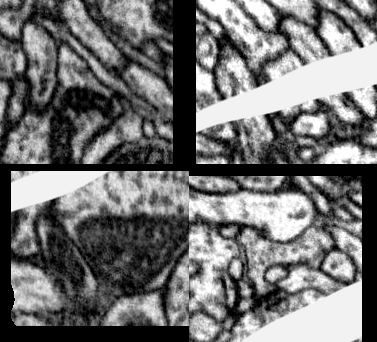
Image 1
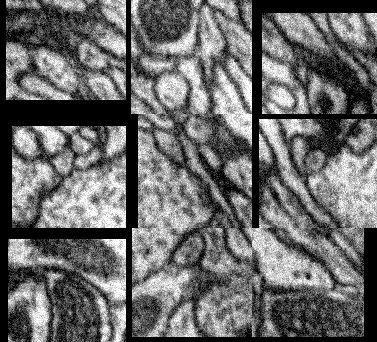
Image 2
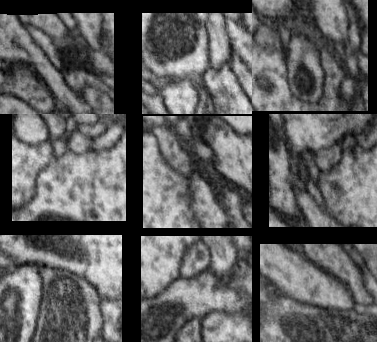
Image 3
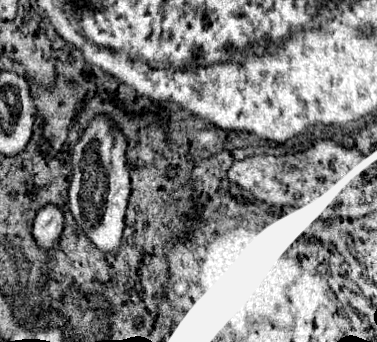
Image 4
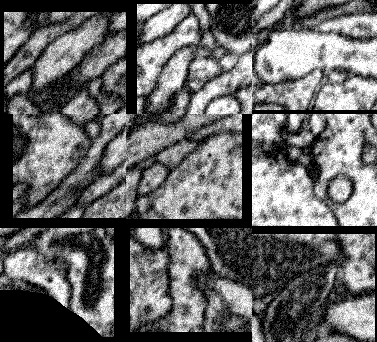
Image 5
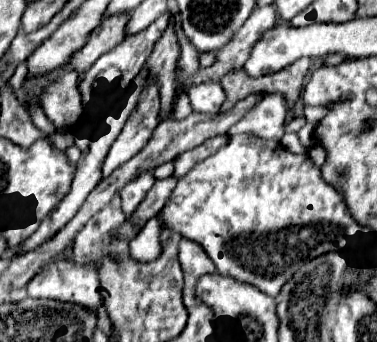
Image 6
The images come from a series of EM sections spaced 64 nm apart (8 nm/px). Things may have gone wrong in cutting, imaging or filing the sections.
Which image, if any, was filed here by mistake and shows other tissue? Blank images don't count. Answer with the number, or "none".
4

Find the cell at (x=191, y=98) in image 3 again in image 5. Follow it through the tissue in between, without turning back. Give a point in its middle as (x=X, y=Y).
(x=224, y=110)

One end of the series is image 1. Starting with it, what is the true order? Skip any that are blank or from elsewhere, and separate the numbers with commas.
1, 5, 6, 2, 3

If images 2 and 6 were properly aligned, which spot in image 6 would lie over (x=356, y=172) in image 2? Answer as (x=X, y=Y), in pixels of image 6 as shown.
(x=27, y=168)

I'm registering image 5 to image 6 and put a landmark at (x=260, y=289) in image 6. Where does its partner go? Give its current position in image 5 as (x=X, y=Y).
(x=249, y=286)

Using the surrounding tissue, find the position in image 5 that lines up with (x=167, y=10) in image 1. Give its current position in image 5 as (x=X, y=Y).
(x=22, y=141)

